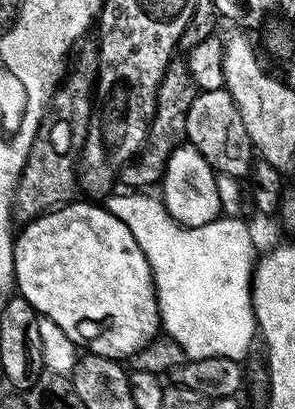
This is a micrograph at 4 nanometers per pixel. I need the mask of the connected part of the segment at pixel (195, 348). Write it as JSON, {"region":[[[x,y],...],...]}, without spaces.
{"region":[[[124,190],[121,196],[107,197],[106,207],[114,218],[126,222],[130,234],[138,242],[146,262],[152,267],[152,280],[156,284],[156,301],[160,307],[163,331],[178,346],[182,346],[189,360],[198,358],[230,358],[243,361],[252,339],[257,339],[256,315],[252,309],[252,270],[258,252],[252,249],[252,232],[240,218],[217,218],[206,226],[186,228],[172,219],[164,208],[163,199],[140,190]]]}

